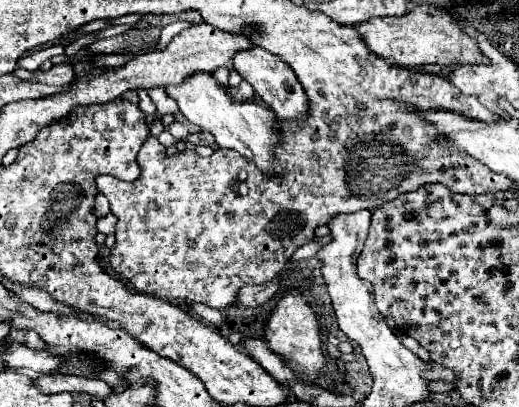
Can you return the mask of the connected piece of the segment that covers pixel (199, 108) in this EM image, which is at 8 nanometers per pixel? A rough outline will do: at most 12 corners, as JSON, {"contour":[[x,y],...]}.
{"contour":[[212,74],[164,88],[182,116],[266,174],[270,108],[236,102]]}

